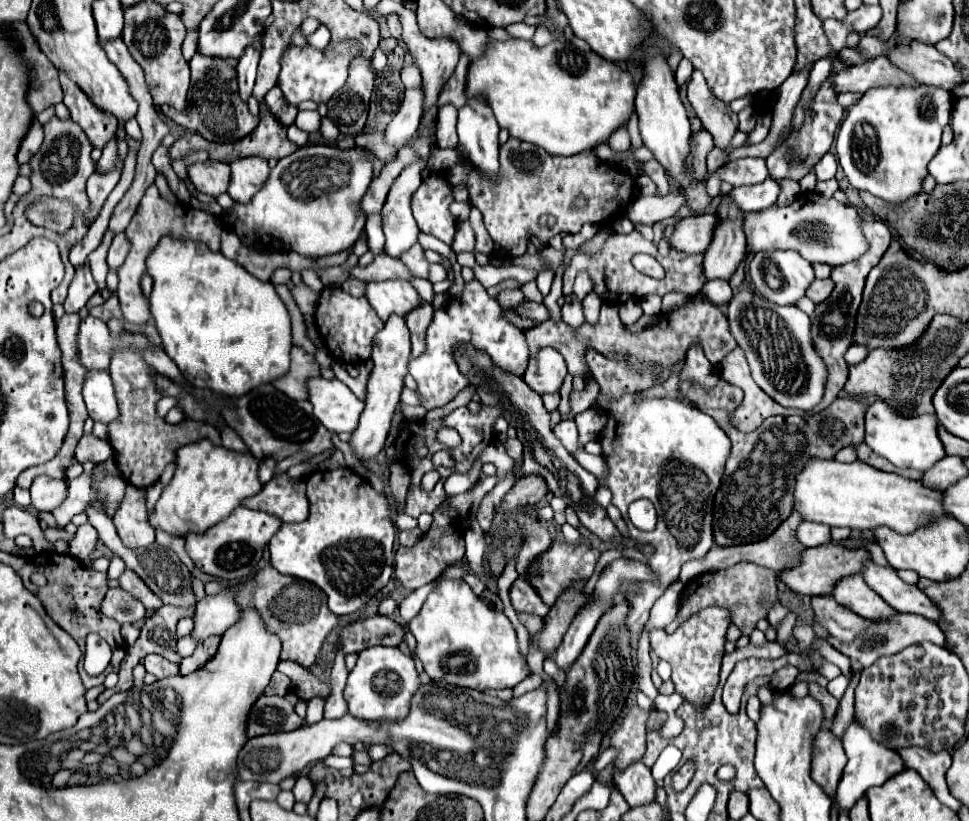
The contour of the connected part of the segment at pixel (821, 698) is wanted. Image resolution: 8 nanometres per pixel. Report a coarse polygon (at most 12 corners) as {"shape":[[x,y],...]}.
{"shape":[[806,682],[810,696],[822,704],[832,722],[840,702],[816,682]]}

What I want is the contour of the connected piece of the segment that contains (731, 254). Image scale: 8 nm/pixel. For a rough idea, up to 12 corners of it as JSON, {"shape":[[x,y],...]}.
{"shape":[[722,198],[704,254],[706,280],[730,282],[746,256],[742,212]]}

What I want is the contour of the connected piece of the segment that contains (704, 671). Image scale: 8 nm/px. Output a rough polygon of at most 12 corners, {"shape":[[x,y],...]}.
{"shape":[[704,608],[674,634],[650,632],[676,692],[704,704],[718,686],[726,608]]}

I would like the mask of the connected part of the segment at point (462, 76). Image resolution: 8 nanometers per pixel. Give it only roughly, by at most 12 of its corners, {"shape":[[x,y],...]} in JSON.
{"shape":[[462,54],[438,96],[438,108],[466,104],[464,84],[470,58]]}

